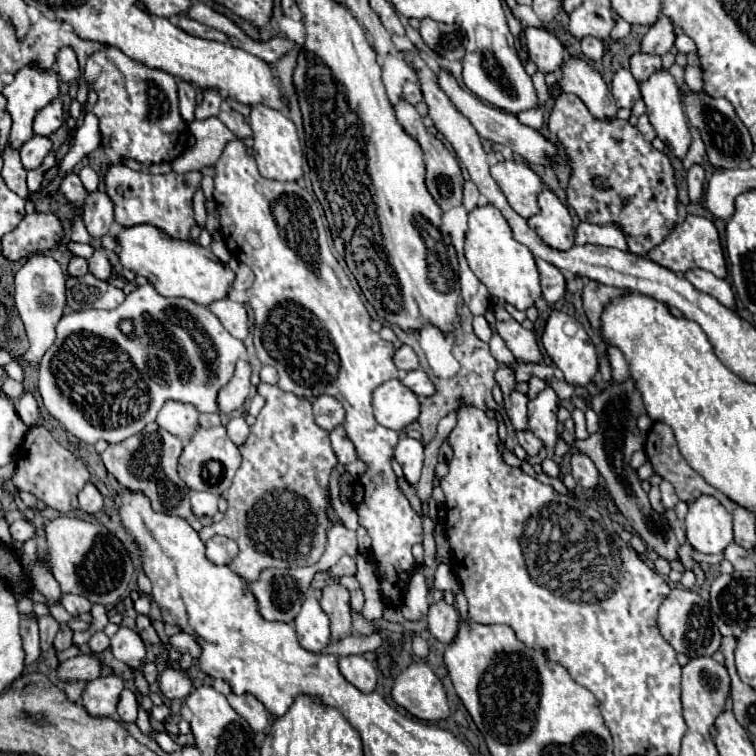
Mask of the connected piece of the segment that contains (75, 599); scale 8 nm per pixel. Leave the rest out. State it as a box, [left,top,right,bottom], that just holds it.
[61,595,91,615]

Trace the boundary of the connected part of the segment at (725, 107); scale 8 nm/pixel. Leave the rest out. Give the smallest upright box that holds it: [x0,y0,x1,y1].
[669,63,753,169]

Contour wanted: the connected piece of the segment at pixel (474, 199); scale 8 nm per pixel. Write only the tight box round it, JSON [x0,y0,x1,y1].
[463,181,480,213]

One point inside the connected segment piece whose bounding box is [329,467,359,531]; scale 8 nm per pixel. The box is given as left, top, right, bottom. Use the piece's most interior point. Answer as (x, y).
(347, 514)

